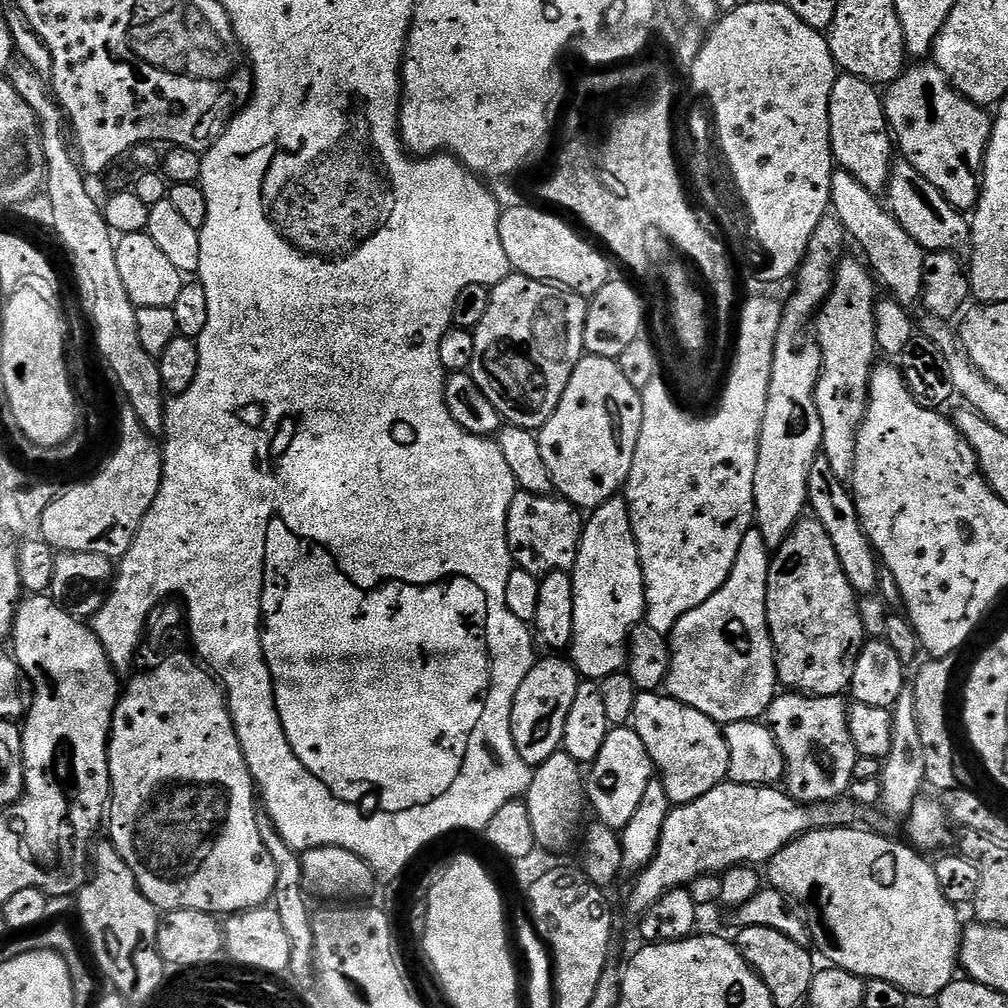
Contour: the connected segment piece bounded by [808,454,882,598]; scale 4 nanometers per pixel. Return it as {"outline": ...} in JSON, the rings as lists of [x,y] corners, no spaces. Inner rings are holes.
{"outline":[[[824,455],[816,457],[814,466],[810,466],[808,479],[808,502],[811,515],[830,534],[830,542],[834,542],[834,550],[838,553],[838,562],[842,562],[842,570],[855,590],[857,597],[875,596],[880,591],[880,573],[882,566],[868,541],[868,535],[860,524],[856,503],[852,497],[849,485],[838,474],[834,474],[830,462]]]}

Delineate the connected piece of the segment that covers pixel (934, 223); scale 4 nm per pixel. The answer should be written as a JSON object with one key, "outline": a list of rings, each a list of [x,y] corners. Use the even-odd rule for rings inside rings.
{"outline":[[[896,162],[892,166],[892,174],[888,178],[886,204],[892,216],[898,218],[902,230],[918,242],[918,246],[929,252],[955,252],[964,254],[969,251],[972,243],[972,226],[969,217],[953,206],[940,193],[938,186],[926,182],[914,166],[907,162]]]}

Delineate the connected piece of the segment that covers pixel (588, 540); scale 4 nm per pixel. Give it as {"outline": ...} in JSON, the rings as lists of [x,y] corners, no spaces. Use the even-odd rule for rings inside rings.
{"outline":[[[614,495],[602,502],[602,506],[591,509],[590,515],[584,521],[578,558],[570,570],[570,575],[574,586],[574,634],[570,645],[570,663],[583,679],[599,682],[610,674],[625,671],[628,662],[628,639],[644,620],[646,610],[646,586],[638,554],[638,542],[634,538],[628,503],[624,501],[623,495]]]}

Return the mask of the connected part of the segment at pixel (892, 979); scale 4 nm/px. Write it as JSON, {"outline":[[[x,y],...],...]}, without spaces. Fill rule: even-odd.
{"outline":[[[860,826],[814,830],[813,832],[807,832],[804,836],[799,836],[796,840],[791,840],[785,848],[778,850],[778,854],[774,854],[774,858],[769,860],[766,865],[766,871],[768,871],[768,876],[766,872],[766,880],[771,887],[777,888],[782,895],[791,898],[793,901],[808,900],[811,896],[816,899],[824,924],[813,923],[811,925],[812,942],[815,951],[817,953],[820,951],[828,959],[825,961],[831,967],[850,971],[865,981],[881,980],[882,982],[890,982],[894,986],[901,988],[909,997],[928,996],[928,998],[935,998],[939,992],[946,990],[946,986],[951,980],[957,979],[962,923],[960,924],[960,916],[956,913],[959,912],[957,905],[949,902],[946,894],[942,894],[942,886],[938,886],[938,874],[933,861],[925,858],[917,849],[907,843],[904,844],[899,844],[898,841],[891,840],[888,836],[879,836],[876,832],[863,832]]]}

